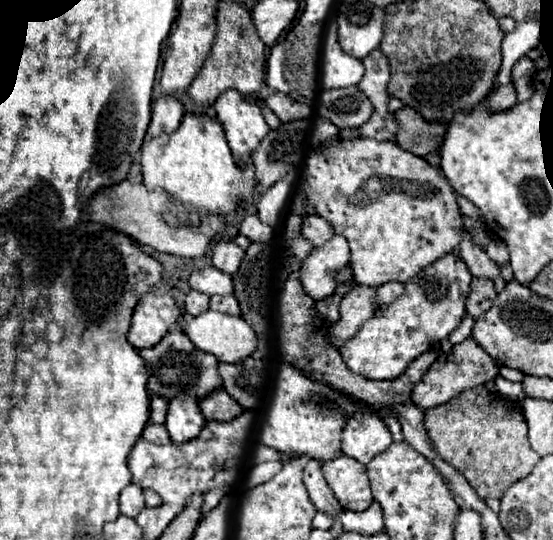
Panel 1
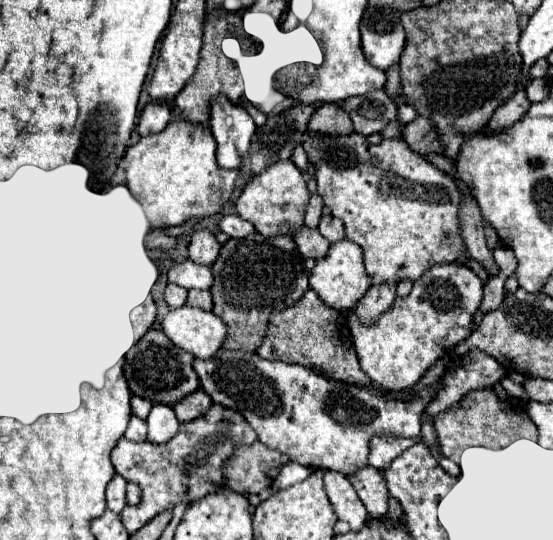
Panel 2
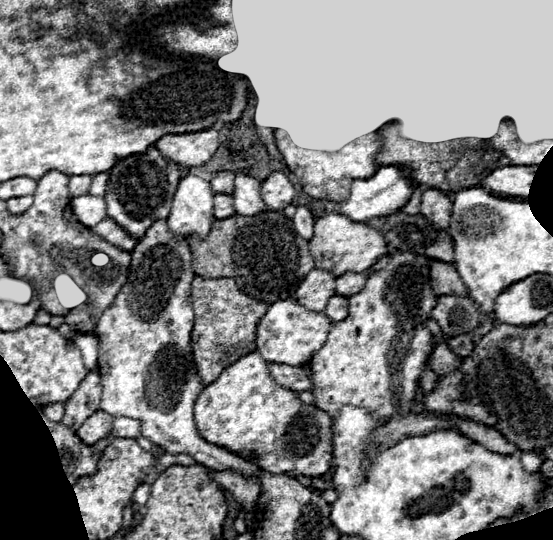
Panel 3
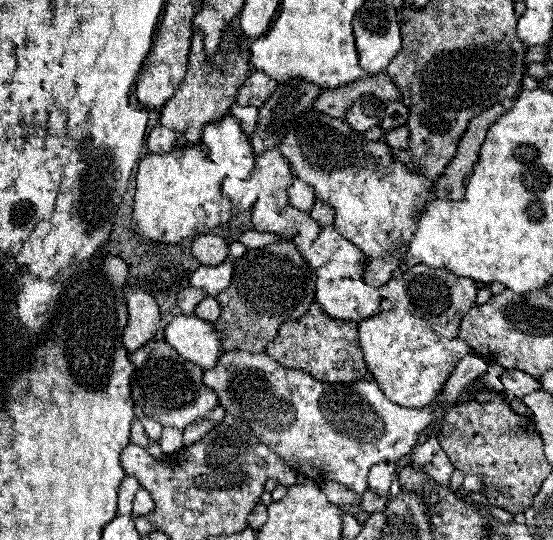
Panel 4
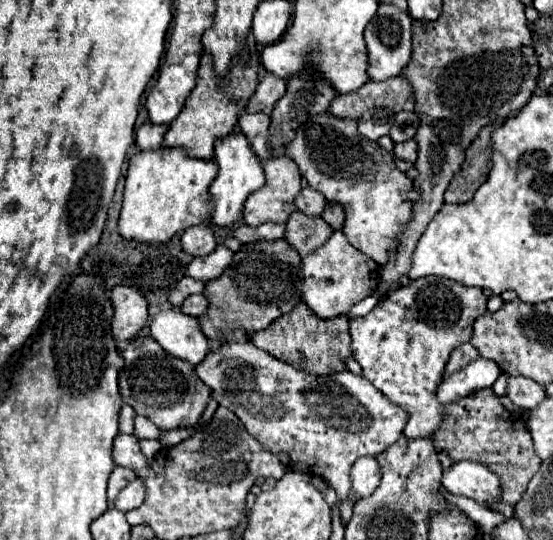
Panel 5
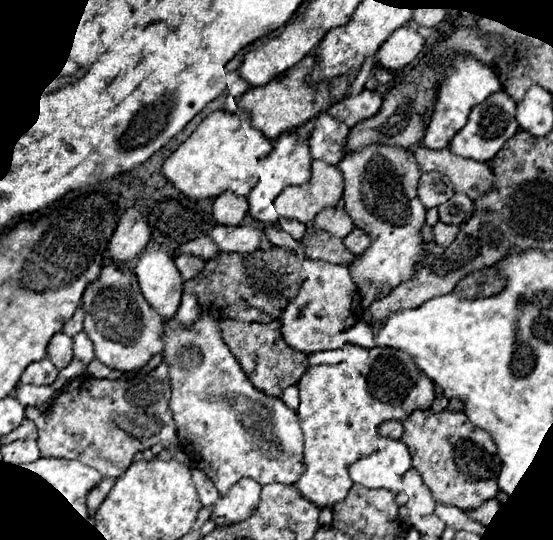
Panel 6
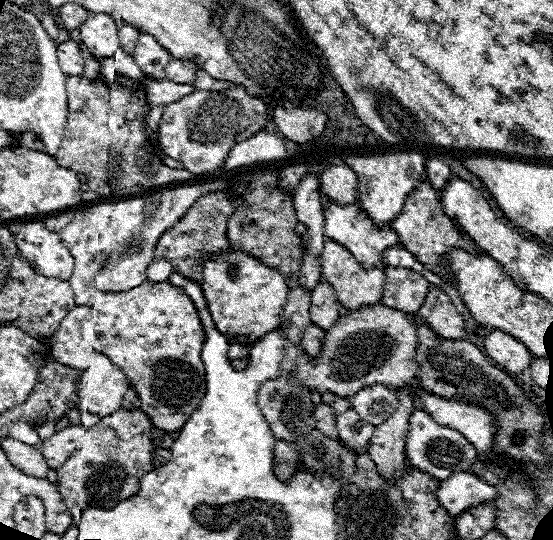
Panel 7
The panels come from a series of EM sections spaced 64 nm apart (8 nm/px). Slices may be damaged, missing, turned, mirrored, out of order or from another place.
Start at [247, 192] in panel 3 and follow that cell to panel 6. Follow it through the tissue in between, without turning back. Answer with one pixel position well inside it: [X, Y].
[240, 240]

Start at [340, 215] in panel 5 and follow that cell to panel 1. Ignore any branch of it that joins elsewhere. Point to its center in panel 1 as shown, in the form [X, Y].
[317, 228]

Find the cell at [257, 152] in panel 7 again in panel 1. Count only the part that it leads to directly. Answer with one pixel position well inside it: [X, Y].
[229, 337]

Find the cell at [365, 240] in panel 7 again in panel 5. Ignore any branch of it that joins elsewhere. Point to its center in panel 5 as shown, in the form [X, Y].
[240, 174]

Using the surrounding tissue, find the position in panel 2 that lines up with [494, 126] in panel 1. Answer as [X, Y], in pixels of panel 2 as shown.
[509, 129]

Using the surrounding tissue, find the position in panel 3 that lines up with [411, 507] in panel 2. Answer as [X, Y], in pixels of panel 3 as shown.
[94, 472]

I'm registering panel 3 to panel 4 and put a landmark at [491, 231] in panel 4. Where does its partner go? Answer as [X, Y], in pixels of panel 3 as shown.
[378, 473]

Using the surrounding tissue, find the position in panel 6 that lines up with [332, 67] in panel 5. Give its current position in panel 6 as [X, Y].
[427, 119]

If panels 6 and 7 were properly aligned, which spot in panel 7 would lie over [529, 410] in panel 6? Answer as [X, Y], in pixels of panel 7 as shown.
[168, 532]

